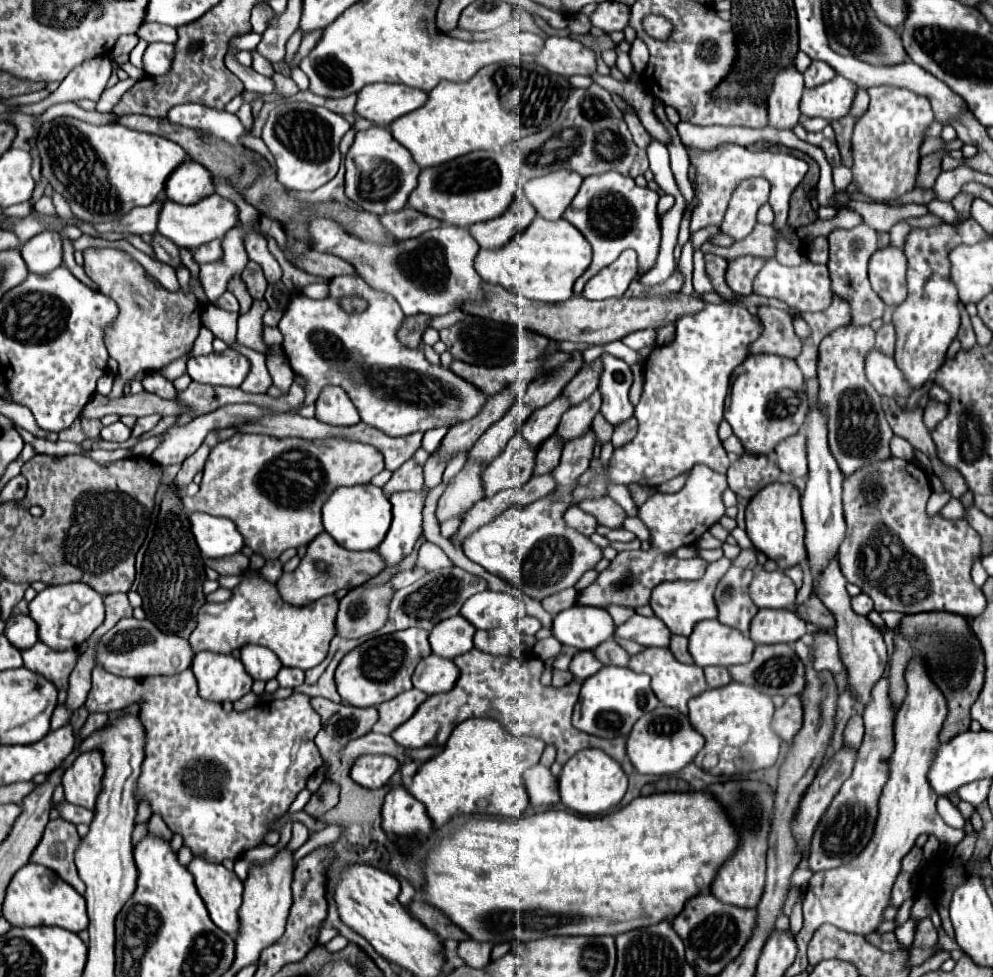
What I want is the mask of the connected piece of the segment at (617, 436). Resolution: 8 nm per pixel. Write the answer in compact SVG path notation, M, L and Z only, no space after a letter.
M634 416L615 427L611 438L614 448L621 447L630 442L636 436L637 429L638 422Z

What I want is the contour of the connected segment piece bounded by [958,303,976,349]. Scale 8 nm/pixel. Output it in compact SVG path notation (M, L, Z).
M960 303L960 315L962 315L962 325L960 325L960 331L958 331L960 345L962 345L962 349L972 349L972 345L976 345L976 335L972 331L970 317L966 313L966 307L962 303Z

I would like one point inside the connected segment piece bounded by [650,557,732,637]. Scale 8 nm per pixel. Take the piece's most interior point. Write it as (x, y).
(681, 604)

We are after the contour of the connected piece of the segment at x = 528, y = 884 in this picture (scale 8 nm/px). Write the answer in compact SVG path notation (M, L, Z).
M688 791L688 793L654 793L646 797L636 797L626 807L612 811L602 817L582 817L575 812L555 808L550 805L544 813L533 814L533 807L529 805L526 817L522 819L472 819L464 823L454 835L442 839L442 843L430 851L426 861L426 885L422 889L426 901L438 907L444 915L448 915L460 929L468 933L474 941L490 941L490 943L504 943L504 941L532 941L552 935L620 935L632 929L642 929L646 925L656 925L658 921L668 919L670 915L676 917L684 903L698 895L708 893L718 869L728 861L734 851L738 849L738 833L734 833L734 825L726 813L722 813L722 805L710 797L706 791Z

